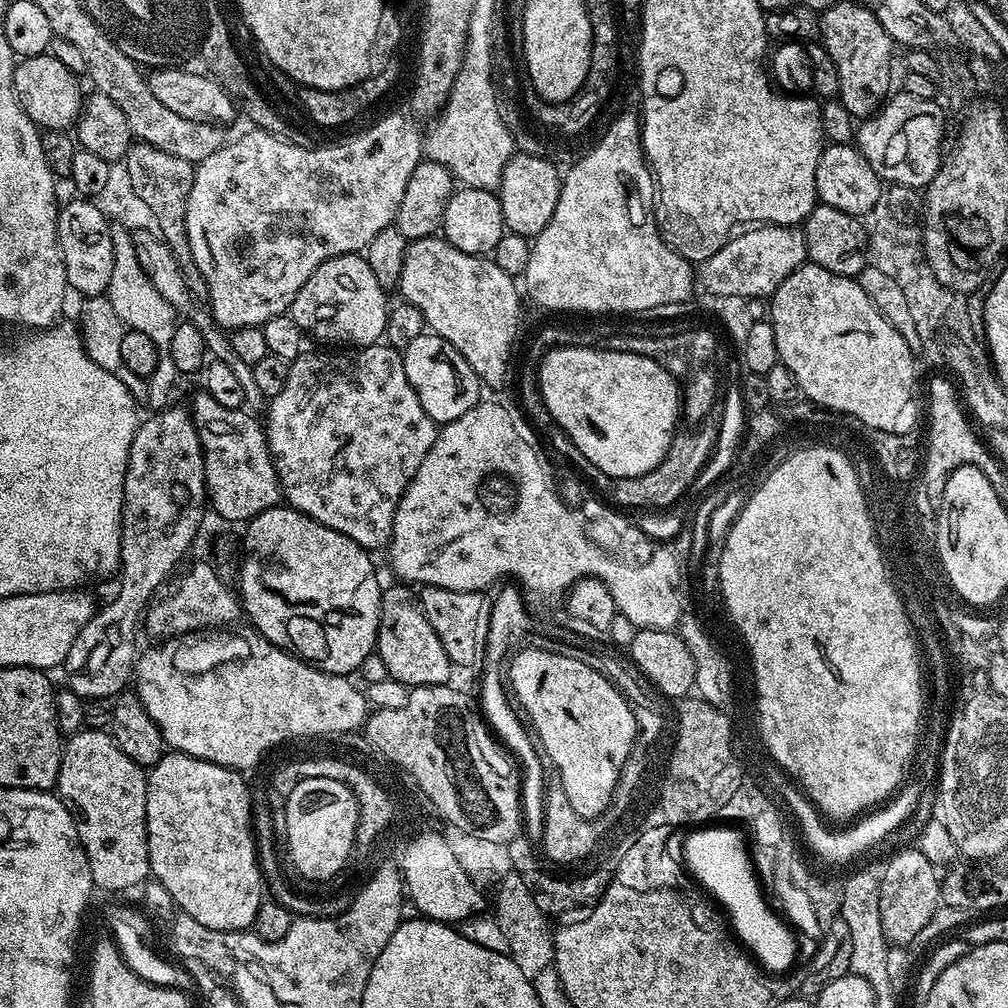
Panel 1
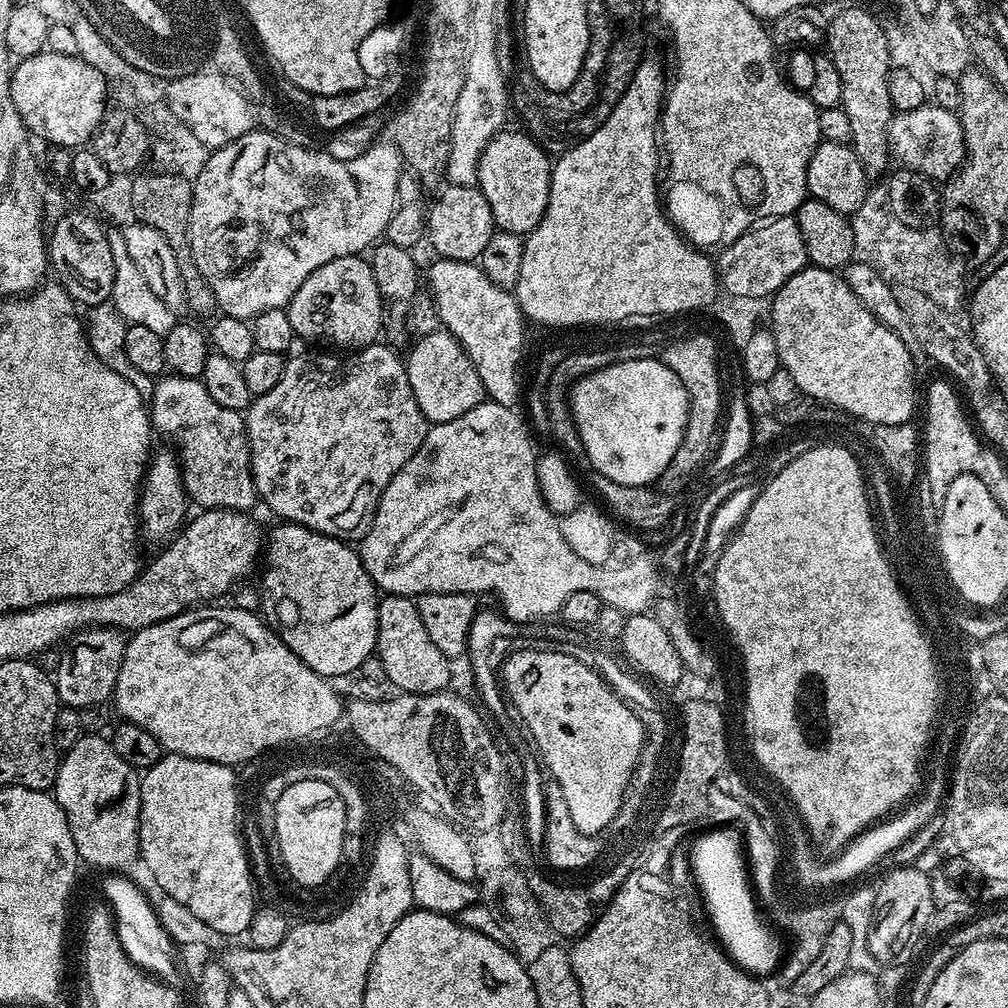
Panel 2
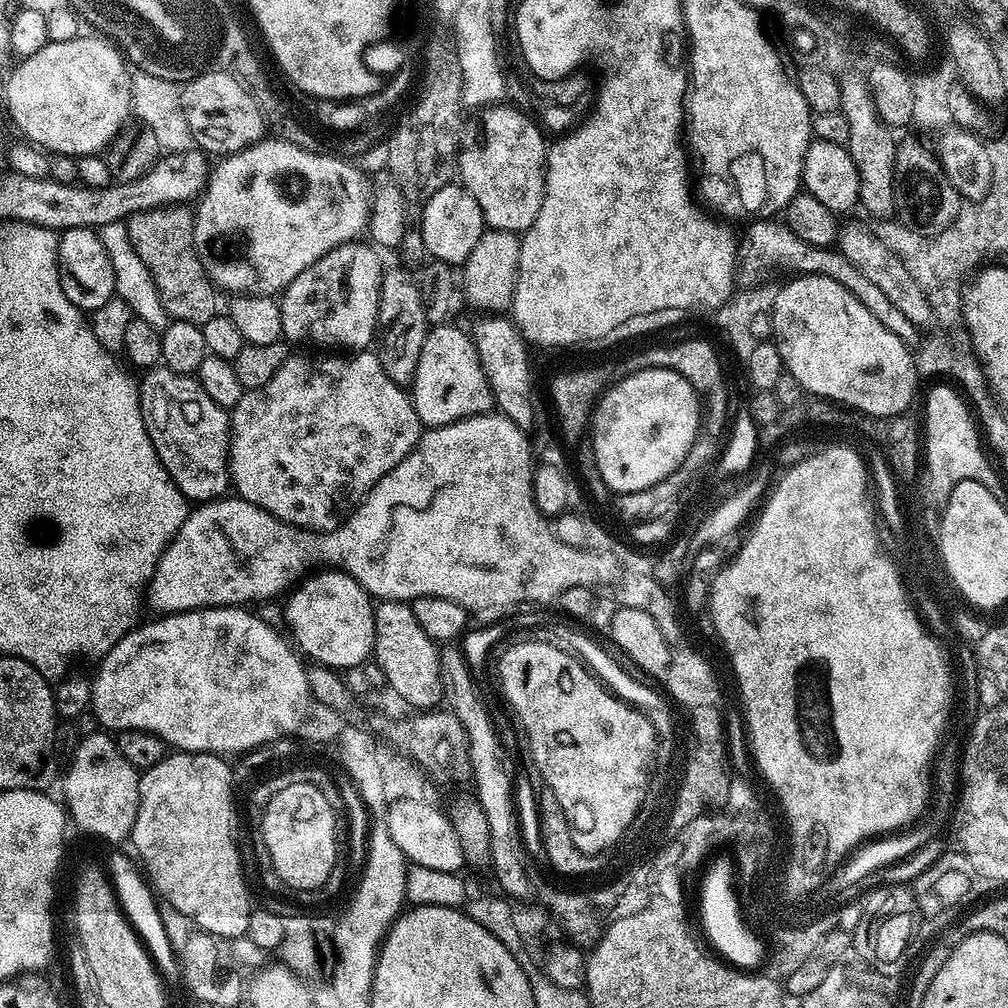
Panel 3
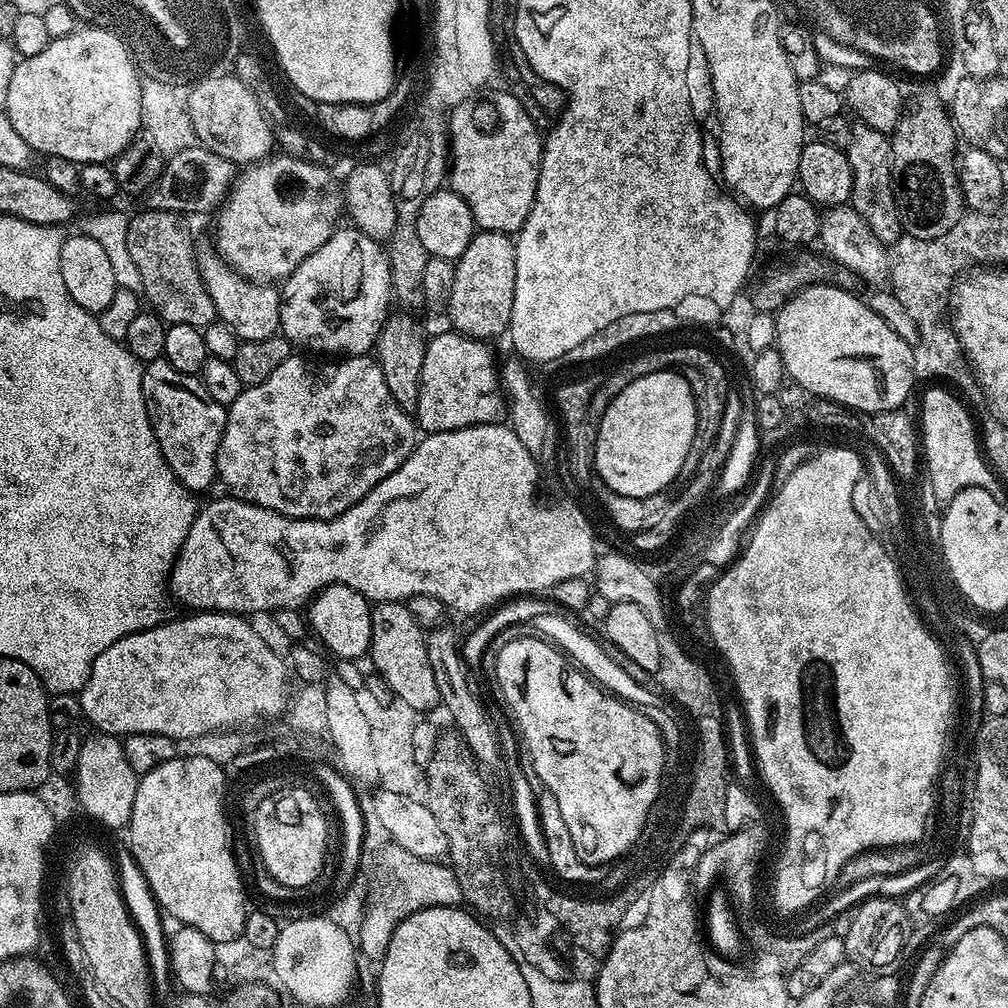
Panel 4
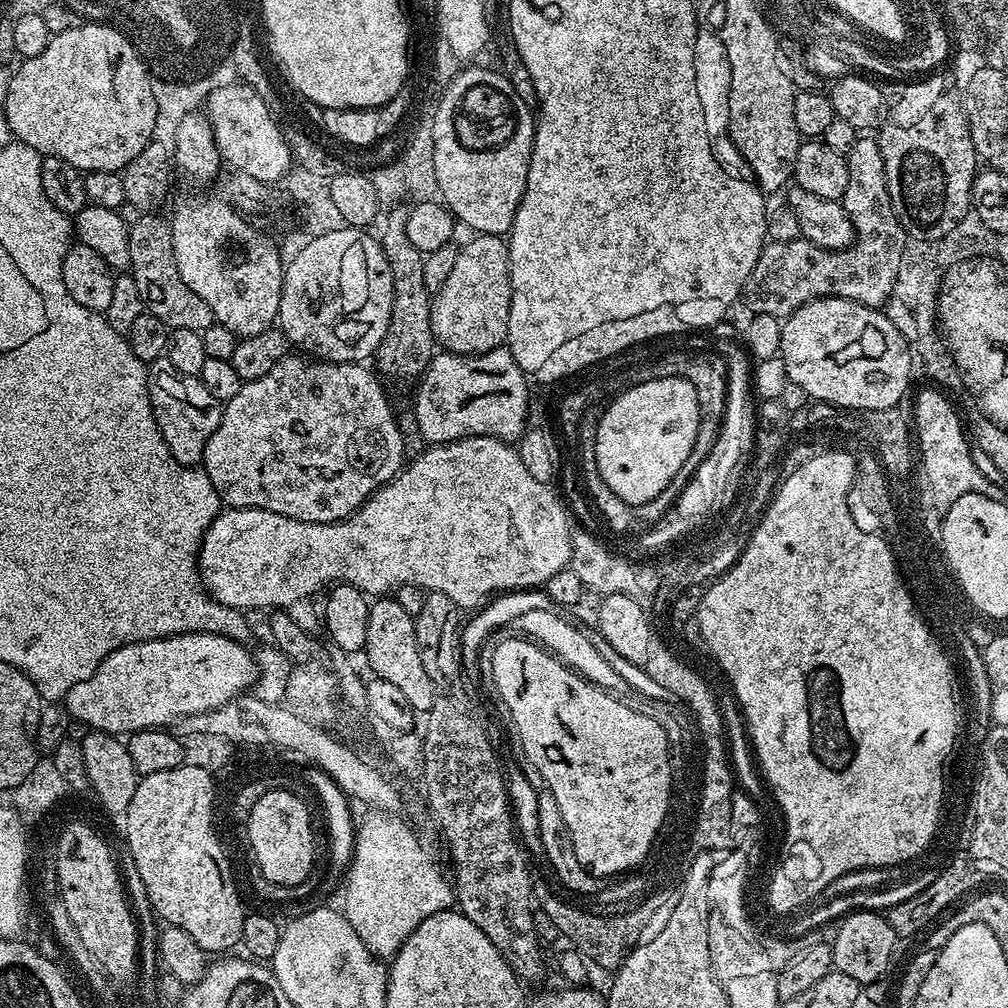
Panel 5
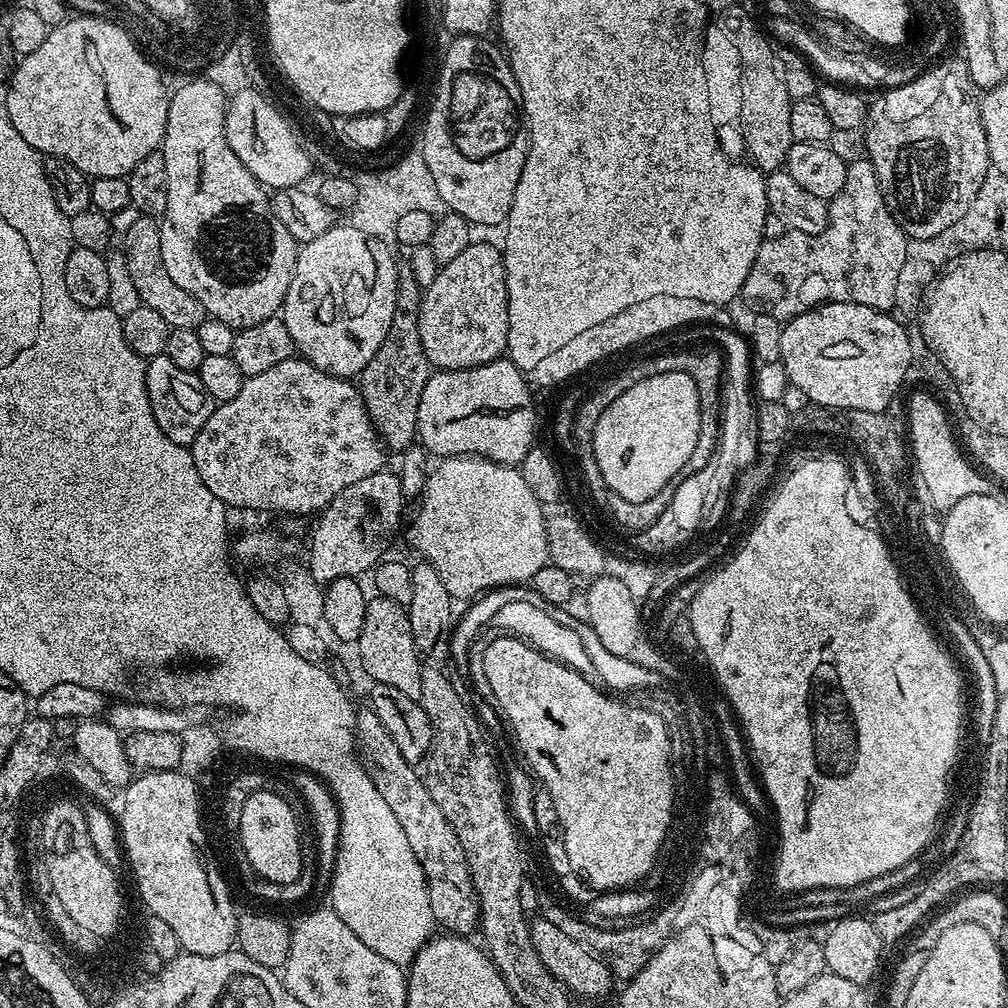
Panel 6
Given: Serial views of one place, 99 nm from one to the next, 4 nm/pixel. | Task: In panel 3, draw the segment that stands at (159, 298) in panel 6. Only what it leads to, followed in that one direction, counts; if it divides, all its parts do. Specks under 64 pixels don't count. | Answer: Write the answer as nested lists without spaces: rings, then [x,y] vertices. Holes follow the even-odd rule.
[[[167,204],[164,208],[150,208],[135,212],[126,221],[130,242],[134,242],[134,250],[142,262],[146,262],[146,270],[154,278],[154,286],[162,298],[164,309],[168,312],[172,320],[182,322],[194,322],[203,326],[210,322],[218,314],[216,308],[216,295],[218,289],[208,277],[208,272],[204,268],[204,263],[200,261],[200,255],[196,252],[196,217],[191,207],[181,204]]]

